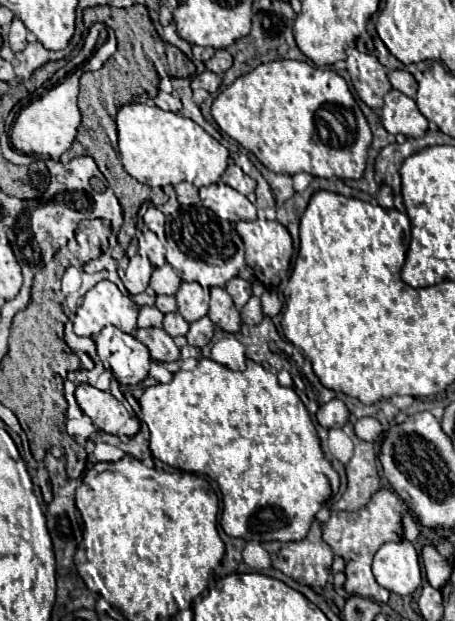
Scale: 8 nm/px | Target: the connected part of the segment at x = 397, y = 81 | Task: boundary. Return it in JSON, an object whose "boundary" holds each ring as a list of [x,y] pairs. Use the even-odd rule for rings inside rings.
{"boundary":[[[394,69],[394,71],[388,71],[388,77],[390,77],[390,83],[392,83],[394,89],[402,91],[402,93],[408,95],[408,97],[414,97],[414,95],[416,95],[418,83],[416,83],[416,79],[414,79],[408,71],[398,71],[398,69]]]}

